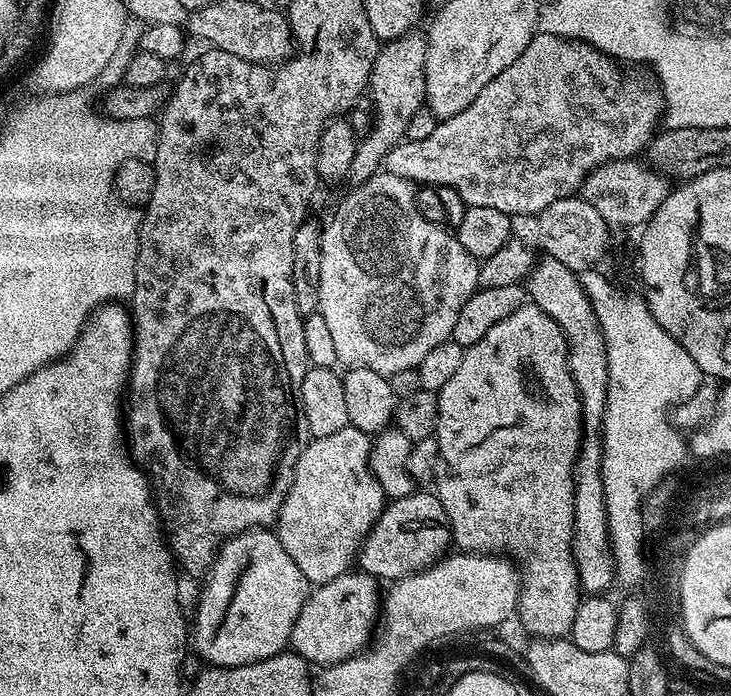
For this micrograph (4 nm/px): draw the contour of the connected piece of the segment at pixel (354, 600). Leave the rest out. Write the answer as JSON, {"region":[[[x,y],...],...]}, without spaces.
{"region":[[[359,570],[344,572],[334,582],[319,585],[309,595],[298,622],[294,622],[291,651],[297,652],[309,665],[327,666],[351,660],[369,647],[378,628],[382,607],[382,588],[377,577]]]}

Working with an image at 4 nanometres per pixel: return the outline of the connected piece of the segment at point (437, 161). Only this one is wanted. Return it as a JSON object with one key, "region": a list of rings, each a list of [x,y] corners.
{"region":[[[537,31],[532,41],[526,46],[522,54],[515,58],[514,62],[502,70],[500,74],[489,85],[486,86],[478,98],[471,102],[464,110],[454,114],[453,117],[446,117],[437,123],[431,135],[421,141],[410,141],[395,144],[386,154],[382,165],[383,171],[394,174],[398,178],[406,178],[420,186],[435,186],[437,189],[453,188],[458,190],[458,194],[464,199],[469,208],[474,206],[490,206],[490,210],[502,210],[502,214],[513,218],[519,216],[535,217],[540,212],[546,210],[552,202],[565,199],[573,195],[584,183],[585,178],[598,166],[608,163],[609,160],[631,160],[639,157],[641,153],[651,144],[653,136],[656,135],[662,124],[664,114],[664,95],[659,87],[651,88],[648,84],[643,84],[640,80],[631,80],[628,76],[623,76],[621,65],[604,52],[599,52],[597,48],[583,44],[581,40],[568,40],[564,36],[555,36],[549,32]]]}

